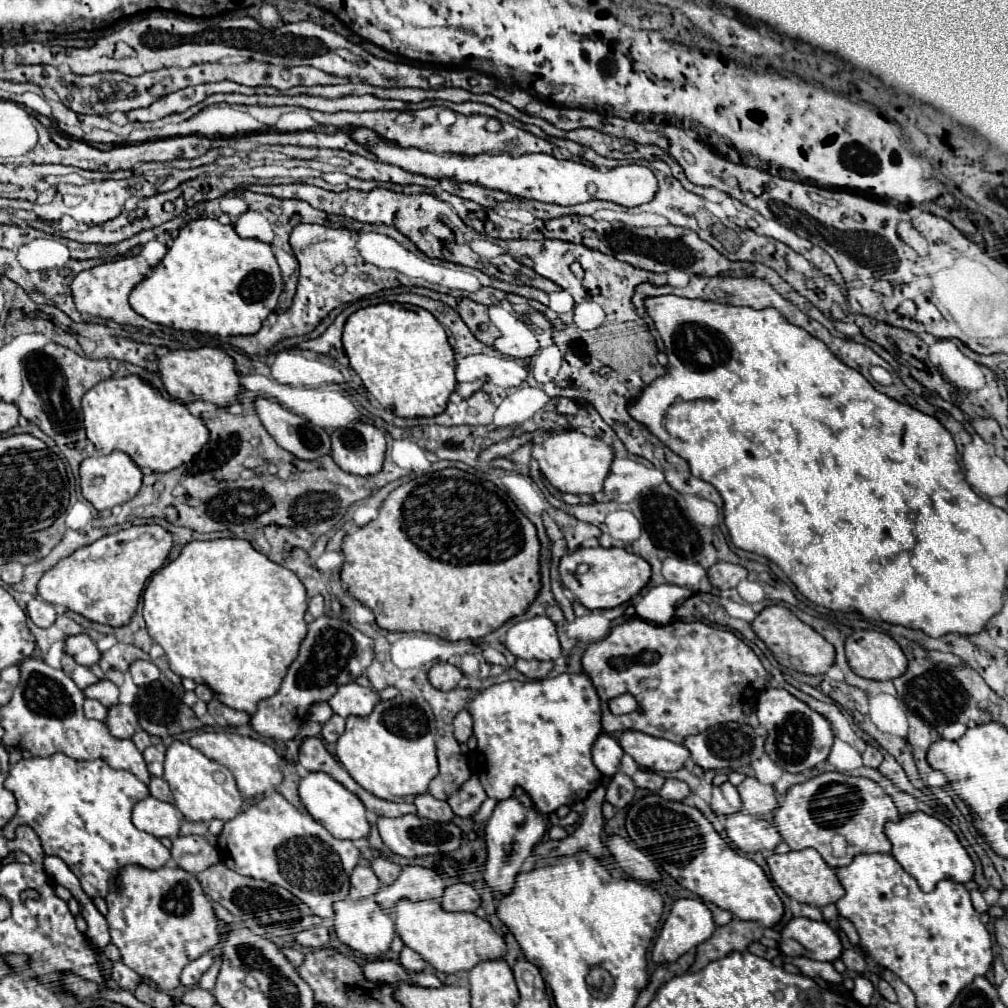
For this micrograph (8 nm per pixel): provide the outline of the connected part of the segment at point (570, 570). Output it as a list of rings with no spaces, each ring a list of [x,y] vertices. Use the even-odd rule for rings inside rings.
[[[603,546],[577,548],[575,552],[569,552],[561,558],[559,574],[565,588],[569,588],[585,608],[601,610],[601,608],[615,608],[637,596],[651,578],[651,564],[637,554],[627,552],[625,548],[603,548]],[[581,562],[591,564],[591,568],[583,576],[577,576],[575,570]]]

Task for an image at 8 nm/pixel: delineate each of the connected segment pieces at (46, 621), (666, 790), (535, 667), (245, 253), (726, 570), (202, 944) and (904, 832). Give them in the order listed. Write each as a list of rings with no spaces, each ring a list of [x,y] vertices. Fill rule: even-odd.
[[[33,598],[33,600],[27,602],[27,614],[39,628],[47,628],[57,620],[55,606],[41,600],[41,598]]]
[[[667,778],[665,786],[659,790],[659,796],[667,798],[667,800],[677,800],[677,802],[685,800],[689,794],[691,794],[689,786],[677,778]]]
[[[519,658],[515,662],[515,668],[521,674],[525,674],[527,678],[531,678],[531,680],[541,680],[541,678],[545,678],[549,674],[553,664],[551,664],[551,661],[539,662],[539,660],[521,660]]]
[[[199,218],[179,230],[163,260],[129,294],[131,308],[163,326],[215,336],[255,334],[275,310],[283,278],[273,248],[257,238],[239,238],[231,224]]]
[[[717,562],[707,570],[707,576],[719,590],[729,590],[747,578],[747,568],[731,562]]]
[[[127,866],[121,870],[121,874],[121,892],[109,892],[105,898],[109,908],[107,924],[111,932],[111,942],[119,948],[123,964],[135,970],[141,978],[153,980],[161,990],[173,990],[181,984],[179,976],[183,966],[219,944],[221,934],[213,906],[209,898],[203,894],[197,878],[183,868],[163,866],[159,870],[145,870],[139,866]]]
[[[911,812],[901,816],[897,822],[887,822],[885,836],[893,846],[893,858],[903,866],[907,874],[911,874],[923,892],[931,892],[939,880],[953,880],[953,882],[969,882],[973,878],[973,860],[969,858],[967,850],[957,840],[955,832],[935,816],[925,812]]]

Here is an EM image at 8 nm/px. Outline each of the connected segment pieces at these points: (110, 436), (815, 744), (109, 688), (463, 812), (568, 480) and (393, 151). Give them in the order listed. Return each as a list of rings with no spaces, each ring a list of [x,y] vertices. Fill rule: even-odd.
[[[139,376],[107,378],[87,390],[83,396],[83,425],[87,439],[95,444],[101,454],[121,450],[133,458],[139,468],[151,468],[153,472],[169,472],[189,460],[193,460],[209,440],[209,430],[199,416],[193,416],[185,404],[163,398],[153,386],[143,382]]]
[[[767,688],[759,694],[755,706],[759,724],[767,730],[767,756],[787,772],[805,772],[807,768],[817,766],[819,762],[827,760],[831,746],[835,742],[831,724],[827,718],[811,710],[805,702],[791,696],[787,690],[781,688]],[[775,698],[785,698],[775,704]]]
[[[99,680],[99,682],[95,682],[95,684],[91,684],[91,686],[87,686],[87,688],[83,688],[83,694],[87,696],[87,698],[95,698],[95,700],[99,700],[103,706],[113,706],[113,704],[117,704],[117,696],[119,696],[119,690],[117,690],[117,686],[113,684],[113,682],[109,682],[109,680]]]
[[[473,774],[473,776],[459,788],[459,792],[455,792],[455,794],[451,794],[451,796],[447,798],[447,802],[449,802],[449,806],[453,808],[453,812],[455,812],[457,816],[467,818],[467,816],[471,816],[471,814],[477,812],[477,808],[481,806],[481,802],[483,802],[485,798],[487,798],[487,794],[485,794],[485,790],[483,790],[483,786],[481,786],[481,782],[479,782],[479,776]]]
[[[561,430],[547,440],[533,444],[533,458],[539,462],[545,478],[559,490],[571,494],[597,494],[603,490],[603,480],[613,462],[613,448],[597,436],[585,436],[577,430]]]
[[[357,128],[351,132],[353,140],[367,146],[371,152],[377,154],[377,158],[385,164],[399,166],[411,174],[423,174],[429,178],[451,178],[455,182],[469,182],[477,186],[485,186],[491,190],[501,190],[511,196],[527,198],[527,200],[539,200],[547,204],[559,204],[559,206],[571,206],[589,202],[593,198],[611,200],[621,206],[639,206],[649,202],[655,196],[657,180],[653,172],[645,166],[631,164],[631,166],[617,166],[611,170],[597,170],[593,166],[585,166],[573,160],[557,160],[551,154],[477,154],[477,156],[465,156],[465,154],[433,154],[423,152],[417,148],[399,148],[393,142],[387,142],[379,138],[371,130]]]

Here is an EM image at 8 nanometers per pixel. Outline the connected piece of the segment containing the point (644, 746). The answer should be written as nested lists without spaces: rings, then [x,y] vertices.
[[[625,730],[619,734],[619,744],[625,754],[633,756],[641,768],[653,772],[673,772],[683,768],[683,762],[689,758],[689,750],[683,744],[655,738],[639,730]]]

